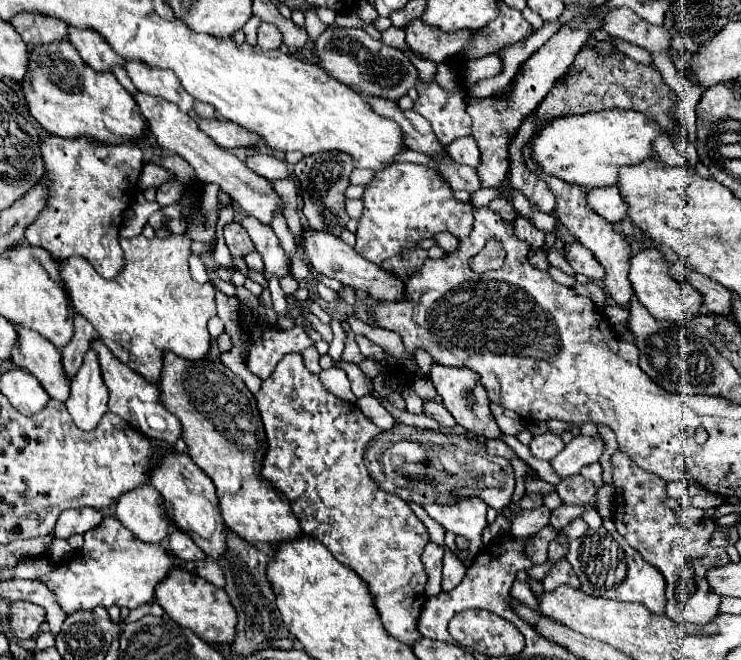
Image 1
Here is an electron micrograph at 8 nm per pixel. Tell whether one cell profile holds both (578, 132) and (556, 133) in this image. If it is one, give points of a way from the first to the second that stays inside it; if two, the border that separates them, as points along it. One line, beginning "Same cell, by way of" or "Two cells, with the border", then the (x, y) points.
Same cell, by way of (567, 132)

